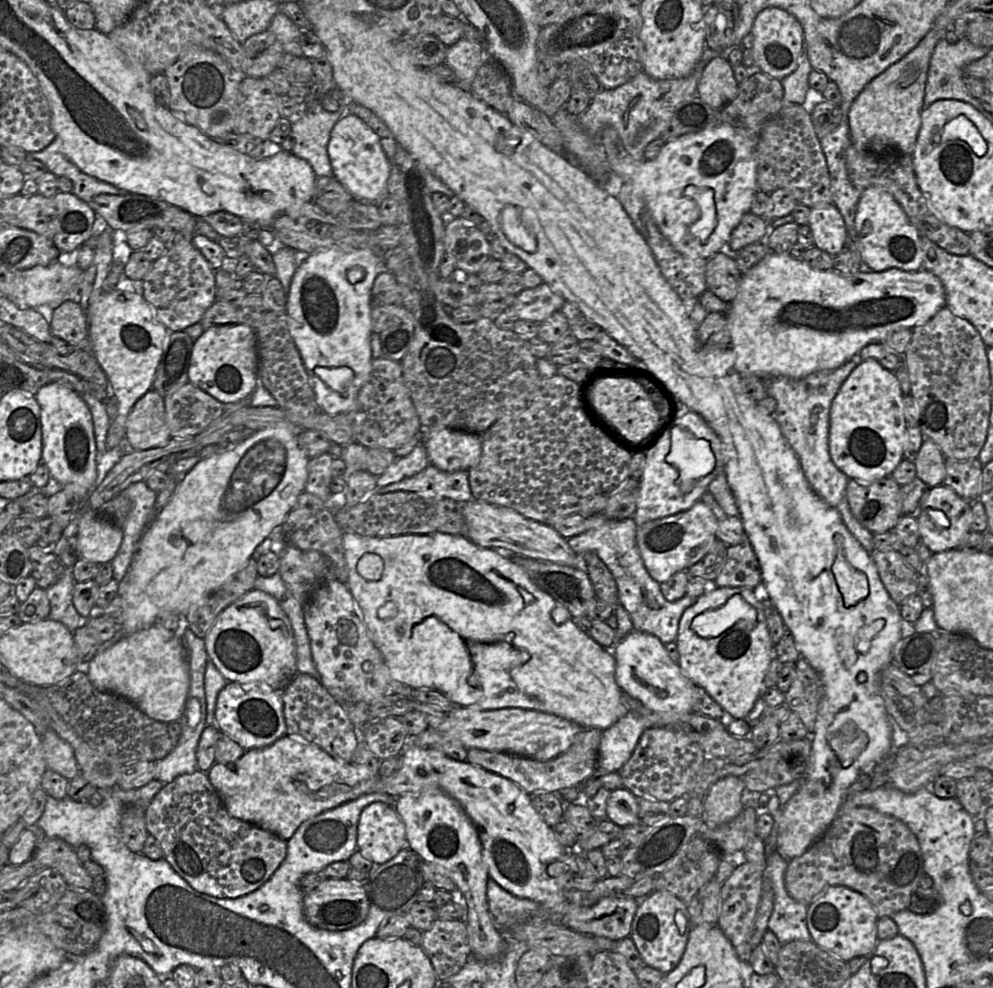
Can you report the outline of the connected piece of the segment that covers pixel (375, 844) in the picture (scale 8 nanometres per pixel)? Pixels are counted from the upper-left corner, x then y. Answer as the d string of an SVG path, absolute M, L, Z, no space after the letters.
M372 802L360 813L357 826L357 850L376 865L392 859L407 846L406 826L395 807Z

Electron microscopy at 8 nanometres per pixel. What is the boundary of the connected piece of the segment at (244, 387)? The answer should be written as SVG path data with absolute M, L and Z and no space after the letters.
M248 325L209 328L194 341L188 368L189 382L223 404L248 399L257 385L255 331Z

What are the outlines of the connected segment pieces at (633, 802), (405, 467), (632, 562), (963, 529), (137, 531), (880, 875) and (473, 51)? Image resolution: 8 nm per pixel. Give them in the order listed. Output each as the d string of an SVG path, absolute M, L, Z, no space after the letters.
M620 787L611 791L607 800L607 820L624 828L641 823L638 798L628 789Z
M419 443L408 455L397 458L376 479L376 487L382 488L402 479L414 476L429 465L427 452L422 443Z
M633 517L623 520L607 519L601 526L567 539L571 549L579 556L594 552L613 574L618 589L620 603L631 617L634 630L658 637L663 644L675 641L679 621L684 611L697 598L685 595L677 601L669 602L661 592L660 583L648 573L636 543L637 525Z
M942 484L930 488L917 518L920 539L932 553L958 548L971 530L972 503L960 497L952 488Z
M145 481L133 483L121 493L128 496L132 507L121 524L123 540L112 560L113 579L118 582L126 576L139 541L158 512L155 508L157 493L151 490Z
M843 805L839 811L839 814L825 831L825 833L801 856L793 858L788 863L788 868L785 874L785 886L789 895L798 902L809 905L814 899L820 897L821 893L829 886L842 885L860 892L866 896L873 904L880 917L892 917L896 912L908 909L911 895L919 886L919 879L924 873L923 867L923 855L919 842L914 833L904 824L901 820L880 813L872 808L868 807L854 807L848 808Z
M465 37L446 48L444 63L455 74L455 84L464 90L471 91L471 84L478 69L491 59L481 43L473 42Z

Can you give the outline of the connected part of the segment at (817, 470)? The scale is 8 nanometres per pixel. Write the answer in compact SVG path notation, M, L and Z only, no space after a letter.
M859 355L837 369L817 371L801 379L787 377L764 378L767 381L768 396L776 400L777 407L772 414L788 444L797 455L802 471L812 490L841 515L848 531L861 546L871 553L873 533L863 527L853 516L848 505L846 487L849 478L832 462L829 455L829 416L831 403L851 371L862 361Z

